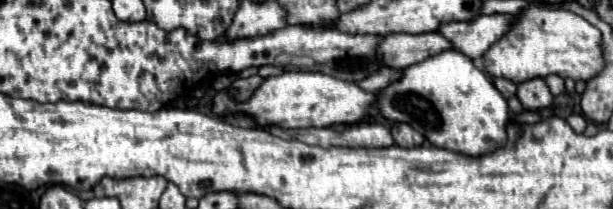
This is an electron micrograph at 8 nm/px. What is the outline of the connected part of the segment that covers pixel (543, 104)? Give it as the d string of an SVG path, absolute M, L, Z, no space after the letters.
M536 77L536 79L528 79L524 83L518 85L518 91L516 91L516 97L520 99L522 107L524 109L530 109L530 111L536 111L536 109L546 109L552 105L552 93L550 89L546 87L546 83Z

